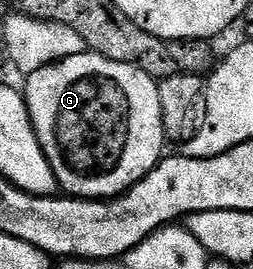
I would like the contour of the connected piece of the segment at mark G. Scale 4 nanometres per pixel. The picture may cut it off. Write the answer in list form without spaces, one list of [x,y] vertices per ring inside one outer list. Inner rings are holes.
[[[86,52],[39,68],[28,75],[26,82],[29,83],[23,86],[23,97],[33,133],[49,162],[56,185],[60,189],[62,186],[66,195],[106,200],[115,198],[146,178],[161,161],[161,149],[167,143],[167,135],[163,108],[159,104],[159,82],[147,72],[131,64],[107,60],[101,54]]]

